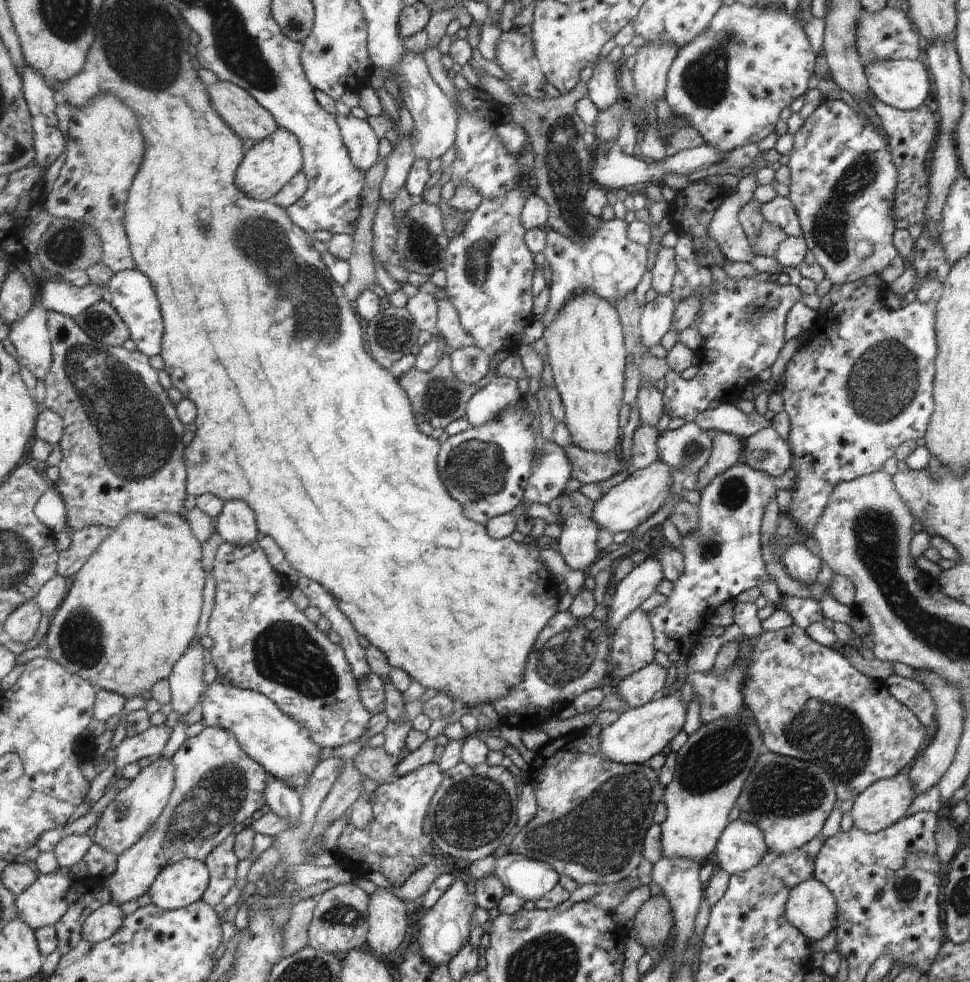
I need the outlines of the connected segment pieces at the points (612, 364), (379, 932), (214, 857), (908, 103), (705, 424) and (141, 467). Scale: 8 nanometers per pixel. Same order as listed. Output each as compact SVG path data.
M594 291L578 293L568 301L559 317L546 326L544 337L547 340L547 356L553 368L553 376L567 410L566 425L574 444L592 452L612 452L622 436L621 414L625 405L629 353L617 305Z
M378 887L371 895L371 932L367 948L385 958L394 954L412 925L408 918L408 906L394 891Z
M232 833L205 860L211 867L211 885L205 894L204 901L209 902L213 907L224 902L224 898L230 894L230 890L239 880L239 866L242 862L235 851L237 836Z
M894 59L878 61L864 67L870 92L884 104L901 111L918 110L930 91L928 68L919 59Z
M722 402L717 408L706 409L696 416L694 422L703 430L732 433L739 439L745 440L754 433L771 426L764 415L752 412L744 414L734 404Z
M52 311L49 322L51 323L55 361L53 362L51 372L47 376L47 396L44 402L48 409L61 414L67 424L63 441L60 443L64 452L63 460L58 465L60 468L60 479L55 486L58 487L66 500L68 500L69 526L75 531L94 525L104 525L114 530L124 518L135 512L141 512L152 517L160 517L162 513L178 514L182 512L184 502L186 502L189 494L188 481L190 474L190 464L187 462L187 445L184 444L186 426L184 426L183 419L180 418L178 403L171 397L169 390L162 386L160 372L152 366L150 356L140 350L128 350L125 346L115 347L102 344L100 341L92 338L92 335L88 334L88 331L84 330L84 327L80 326L76 319L68 315Z

